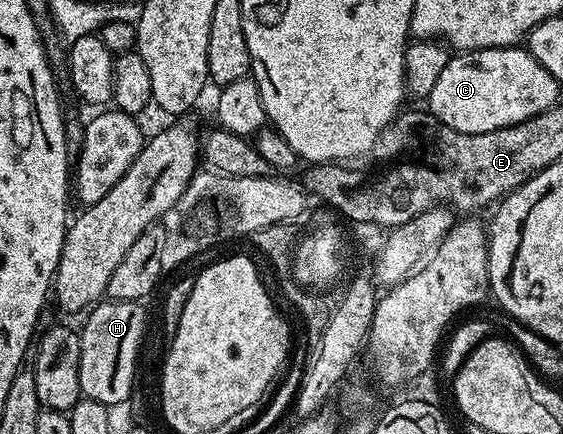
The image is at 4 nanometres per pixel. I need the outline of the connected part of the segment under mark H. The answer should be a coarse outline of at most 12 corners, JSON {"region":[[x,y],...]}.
{"region":[[102,300],[78,336],[80,388],[111,408],[136,386],[146,314]]}

